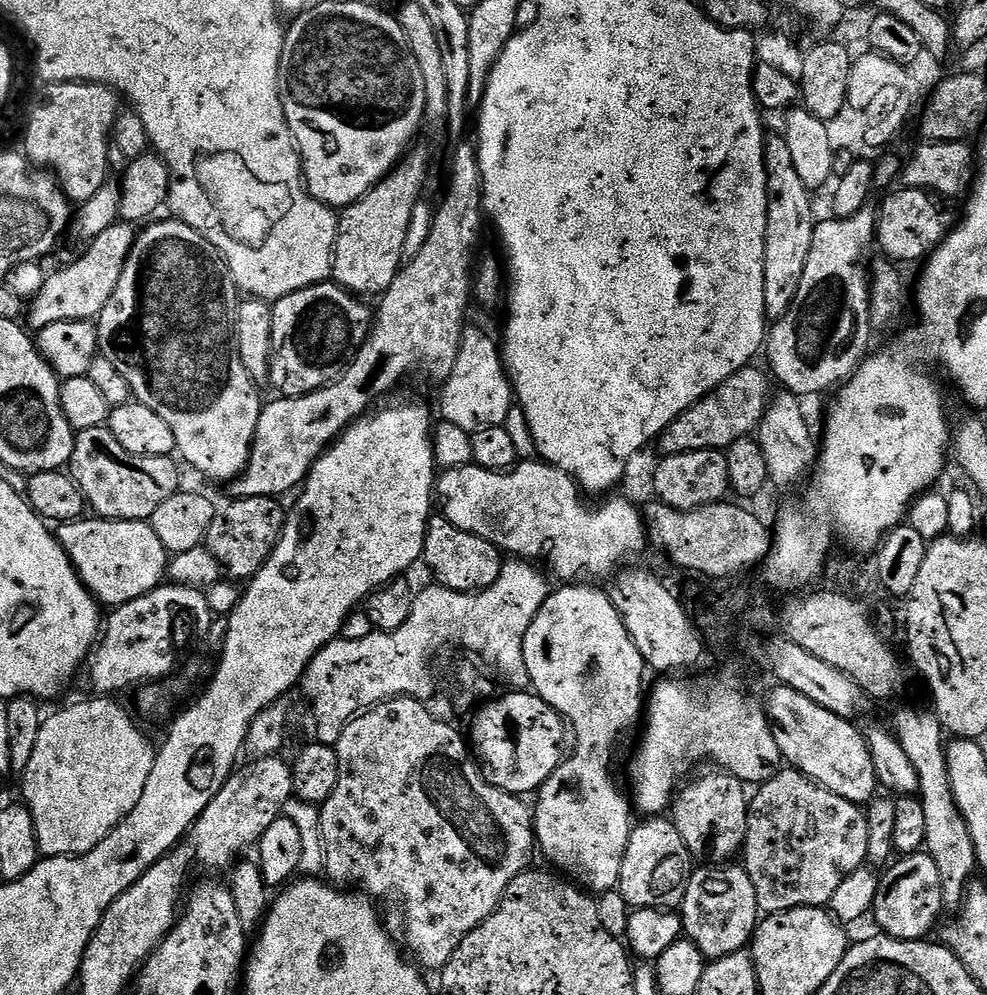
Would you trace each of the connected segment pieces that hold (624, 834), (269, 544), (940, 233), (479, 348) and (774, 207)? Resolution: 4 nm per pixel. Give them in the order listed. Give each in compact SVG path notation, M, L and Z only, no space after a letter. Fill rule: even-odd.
M568 582L546 598L542 610L534 614L530 630L526 630L524 657L531 691L541 696L550 706L554 706L554 710L558 710L558 714L570 725L571 735L572 732L576 735L576 756L569 755L564 763L558 766L558 770L554 770L552 777L540 787L535 797L534 840L538 845L539 855L541 852L553 864L553 869L561 868L556 870L565 877L579 882L593 893L603 894L613 891L620 883L622 858L626 854L626 846L630 842L634 827L634 805L625 789L623 792L616 785L616 776L612 773L612 759L616 756L620 739L636 723L641 723L642 713L646 708L646 665L642 654L638 654L638 646L634 646L618 610L612 604L611 595L592 584L595 583Z
M245 496L233 499L226 508L221 507L208 531L206 547L220 561L223 571L236 580L247 582L264 566L268 555L276 549L284 529L286 508L271 496ZM248 522L258 522L248 531Z
M901 187L900 192L892 192L884 200L884 205L878 208L876 218L875 243L880 244L880 248L885 257L893 262L900 260L923 261L932 255L945 236L950 231L950 220L944 212L935 204L929 193L918 190L917 188Z
M465 325L462 346L459 347L458 359L451 371L450 378L443 381L440 396L441 419L459 426L467 432L490 426L503 427L510 410L514 407L514 389L499 345L480 327Z
M769 135L764 141L764 166L768 183L766 206L766 242L764 243L764 313L770 320L784 316L798 292L806 258L810 256L810 242L817 221L812 220L810 191L800 180L783 135Z

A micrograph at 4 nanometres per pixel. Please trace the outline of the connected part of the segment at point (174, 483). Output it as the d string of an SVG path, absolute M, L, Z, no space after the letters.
M107 426L76 432L72 457L66 465L73 482L84 495L87 507L101 520L151 521L154 510L181 491L180 472L172 456L143 456L122 450Z

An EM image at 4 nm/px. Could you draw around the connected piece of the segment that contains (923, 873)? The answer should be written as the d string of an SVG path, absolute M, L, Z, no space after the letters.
M921 850L900 856L888 870L888 873L880 876L876 895L874 917L876 916L876 924L880 927L877 929L885 936L893 936L895 940L925 939L929 935L927 932L939 922L940 912L945 911L938 865L934 858L930 858L928 851Z

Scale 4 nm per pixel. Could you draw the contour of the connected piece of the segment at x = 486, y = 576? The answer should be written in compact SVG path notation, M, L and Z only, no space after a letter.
M439 514L433 515L428 522L422 560L425 565L428 563L429 570L436 575L435 583L439 587L455 592L481 592L494 586L502 567L499 548L486 542L486 538L478 538L478 534L458 530L458 526Z

